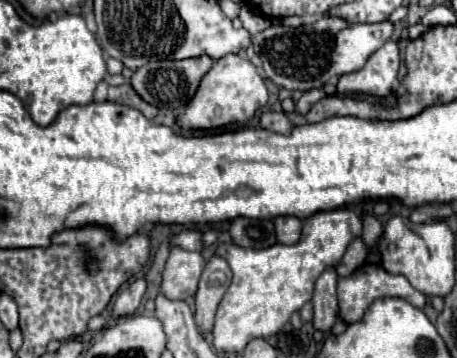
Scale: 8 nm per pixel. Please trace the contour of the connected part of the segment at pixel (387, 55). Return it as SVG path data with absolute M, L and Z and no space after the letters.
M386 41L378 51L370 55L366 65L354 73L346 73L338 81L338 93L370 93L388 95L392 83L396 81L400 65L398 45Z

